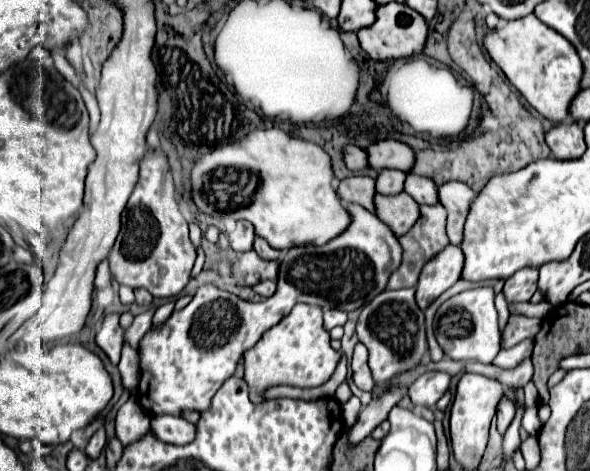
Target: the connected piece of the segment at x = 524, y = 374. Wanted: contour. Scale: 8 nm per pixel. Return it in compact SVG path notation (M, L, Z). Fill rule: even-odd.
M526 358L517 367L511 370L502 369L495 365L476 365L478 367L470 367L466 364L466 372L475 372L483 374L489 378L498 380L505 389L510 387L522 388L532 378L533 375L533 364L531 358Z

